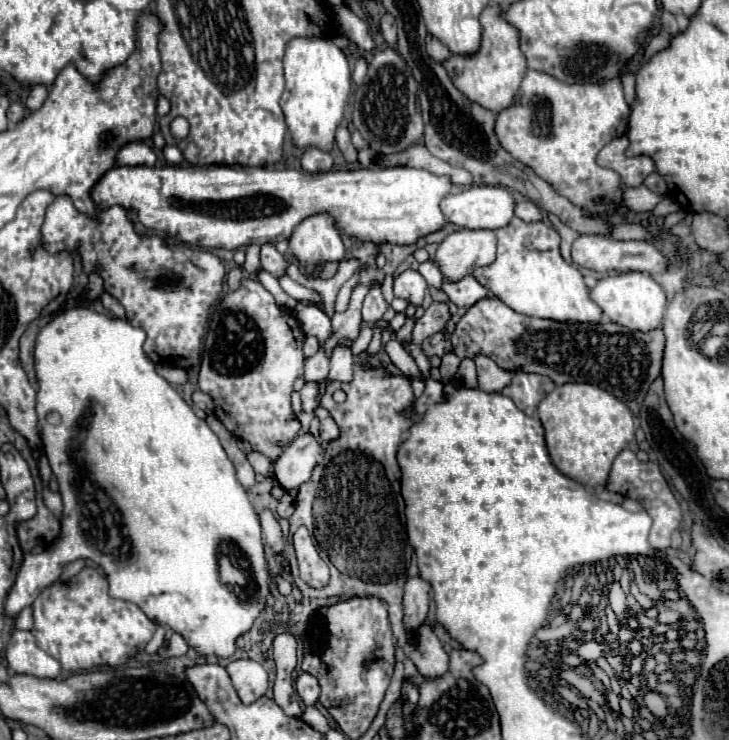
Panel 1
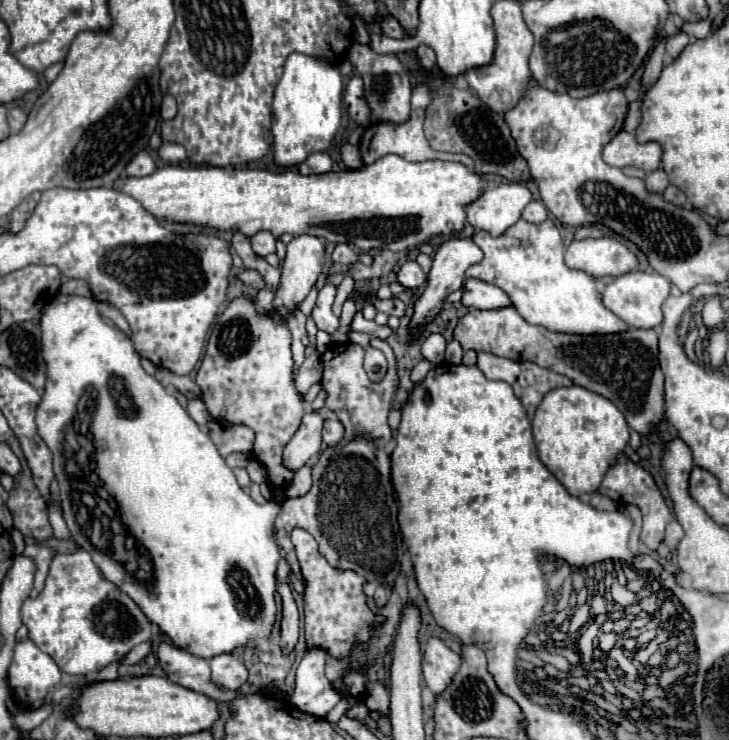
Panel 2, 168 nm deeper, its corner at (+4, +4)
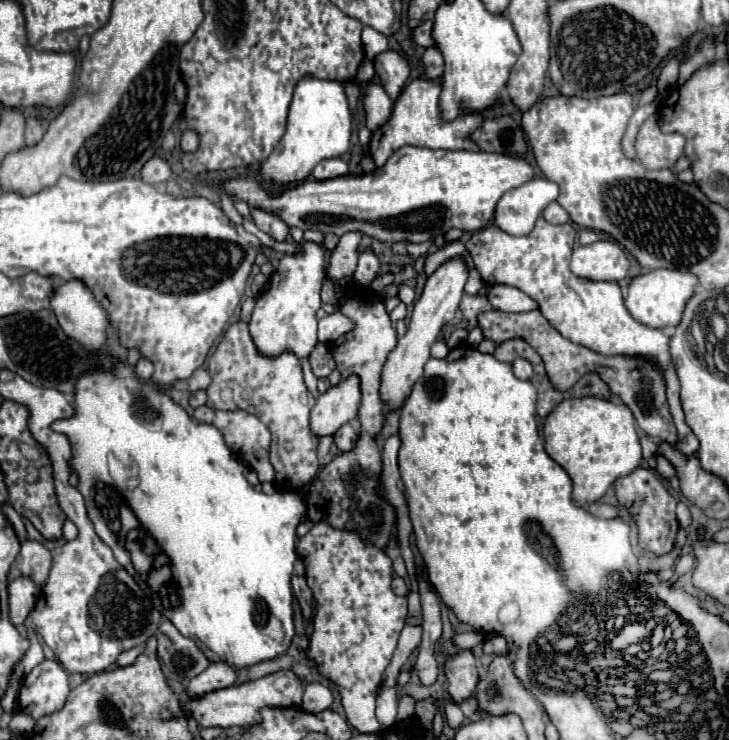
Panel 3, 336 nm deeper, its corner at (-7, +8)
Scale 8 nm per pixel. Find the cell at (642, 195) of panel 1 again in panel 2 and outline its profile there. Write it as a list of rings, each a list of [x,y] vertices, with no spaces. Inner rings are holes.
[[[659,168],[655,172],[651,172],[647,178],[645,178],[645,188],[649,192],[655,192],[655,194],[661,194],[665,188],[669,186],[669,180],[667,180],[667,174]]]

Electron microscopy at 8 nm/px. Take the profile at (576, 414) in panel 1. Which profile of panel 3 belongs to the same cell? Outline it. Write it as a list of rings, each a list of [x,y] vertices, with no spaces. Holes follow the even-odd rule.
[[[592,396],[568,398],[548,414],[544,422],[544,448],[572,478],[572,500],[576,506],[598,502],[618,478],[630,474],[642,462],[642,448],[628,406]]]

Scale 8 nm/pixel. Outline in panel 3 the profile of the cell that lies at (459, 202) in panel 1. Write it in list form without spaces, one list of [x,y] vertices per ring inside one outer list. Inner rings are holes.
[[[534,178],[518,188],[508,190],[500,198],[494,222],[512,236],[524,236],[534,228],[542,210],[554,202],[558,194],[558,184],[550,182],[548,178]]]

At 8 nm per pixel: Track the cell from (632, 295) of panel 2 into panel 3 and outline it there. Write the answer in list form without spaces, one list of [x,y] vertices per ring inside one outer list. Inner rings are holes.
[[[650,270],[642,276],[636,276],[628,286],[626,294],[626,308],[634,320],[650,326],[650,328],[664,328],[676,326],[682,320],[682,312],[688,300],[694,296],[698,286],[698,278],[692,272],[680,270]]]

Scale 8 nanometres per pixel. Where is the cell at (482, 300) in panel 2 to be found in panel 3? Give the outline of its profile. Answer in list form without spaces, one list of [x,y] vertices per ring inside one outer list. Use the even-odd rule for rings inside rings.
[[[494,284],[488,286],[488,300],[496,310],[502,312],[530,312],[538,308],[538,302],[534,302],[530,296],[526,296],[522,290],[506,284]]]

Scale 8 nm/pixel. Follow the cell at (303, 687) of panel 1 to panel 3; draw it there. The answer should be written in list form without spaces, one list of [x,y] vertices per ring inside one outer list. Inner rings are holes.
[[[314,682],[314,684],[306,686],[306,690],[304,690],[304,702],[302,702],[300,708],[304,712],[316,714],[316,712],[322,712],[322,710],[330,708],[330,704],[332,704],[332,692],[330,692],[330,688],[326,688],[324,684]]]

